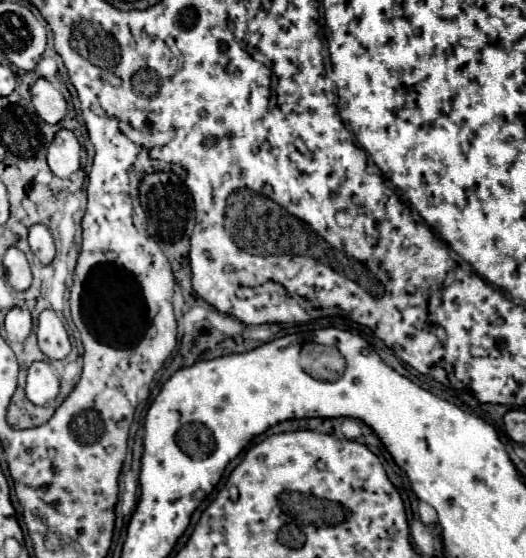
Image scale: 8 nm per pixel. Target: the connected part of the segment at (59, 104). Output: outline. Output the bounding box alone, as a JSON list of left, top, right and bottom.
[33,78,67,124]

